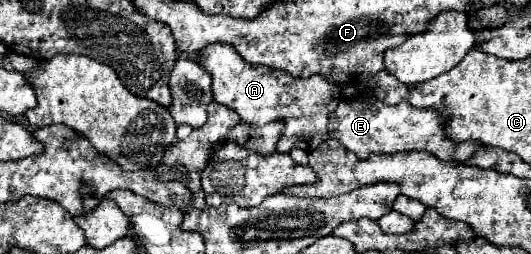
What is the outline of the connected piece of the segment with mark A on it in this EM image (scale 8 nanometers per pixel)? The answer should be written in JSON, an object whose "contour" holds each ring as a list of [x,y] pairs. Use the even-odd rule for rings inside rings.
{"contour":[[[220,43],[202,49],[198,63],[212,75],[214,99],[236,111],[242,123],[248,123],[252,127],[260,127],[272,121],[284,123],[284,129],[280,131],[280,139],[276,143],[278,153],[290,153],[292,147],[300,147],[310,153],[314,147],[328,139],[328,117],[342,99],[338,85],[328,83],[320,75],[312,75],[308,79],[292,79],[292,75],[284,75],[284,71],[270,67],[252,67],[244,63],[244,59],[240,59],[232,47]]]}

